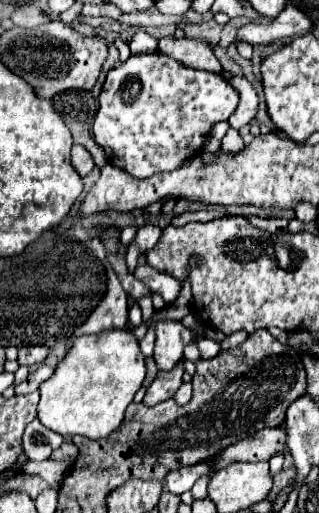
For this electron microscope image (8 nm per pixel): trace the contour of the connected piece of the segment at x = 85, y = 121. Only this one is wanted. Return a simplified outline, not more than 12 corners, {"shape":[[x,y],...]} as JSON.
{"shape":[[80,89],[52,99],[74,141],[90,151],[96,167],[108,163],[92,141],[96,99]]}

